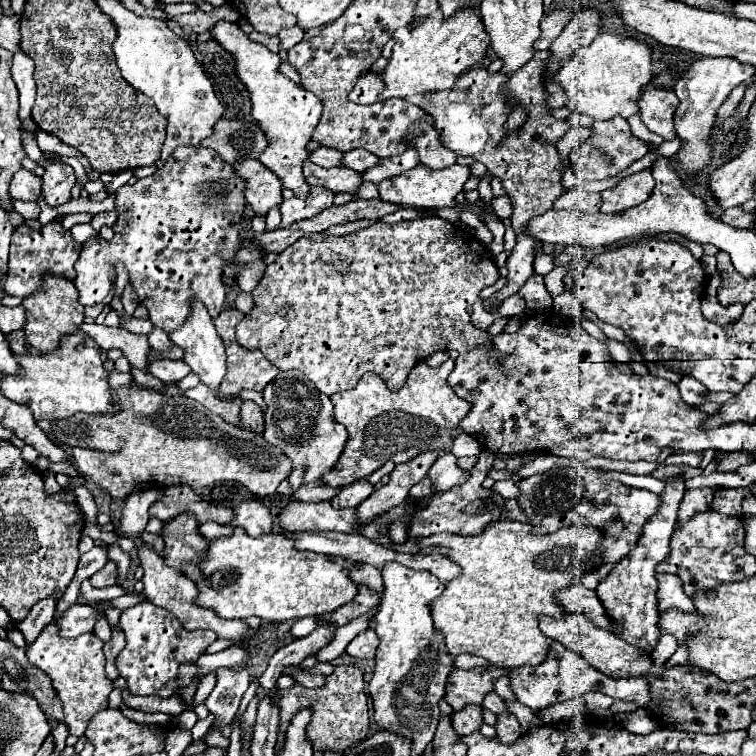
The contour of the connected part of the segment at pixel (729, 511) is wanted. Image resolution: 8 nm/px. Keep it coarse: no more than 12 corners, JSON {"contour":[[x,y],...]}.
{"contour":[[723,488],[711,508],[725,516],[741,516],[741,502],[753,488]]}

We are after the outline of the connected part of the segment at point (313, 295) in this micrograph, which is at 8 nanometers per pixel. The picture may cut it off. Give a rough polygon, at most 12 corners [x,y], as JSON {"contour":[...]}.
{"contour":[[439,216],[299,238],[237,326],[325,394],[487,346]]}

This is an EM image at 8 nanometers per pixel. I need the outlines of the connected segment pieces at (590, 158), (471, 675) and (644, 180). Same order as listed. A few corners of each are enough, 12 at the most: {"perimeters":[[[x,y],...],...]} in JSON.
{"perimeters":[[[621,116],[571,150],[583,180],[605,180],[649,152]],[[503,666],[453,670],[445,698],[453,710],[483,704]],[[651,168],[601,192],[601,212],[623,212],[649,198]]]}

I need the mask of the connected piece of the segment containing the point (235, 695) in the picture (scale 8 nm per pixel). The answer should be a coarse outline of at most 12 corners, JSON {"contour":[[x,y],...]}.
{"contour":[[219,668],[207,710],[215,716],[203,742],[227,748],[221,730],[235,718],[249,672]]}

